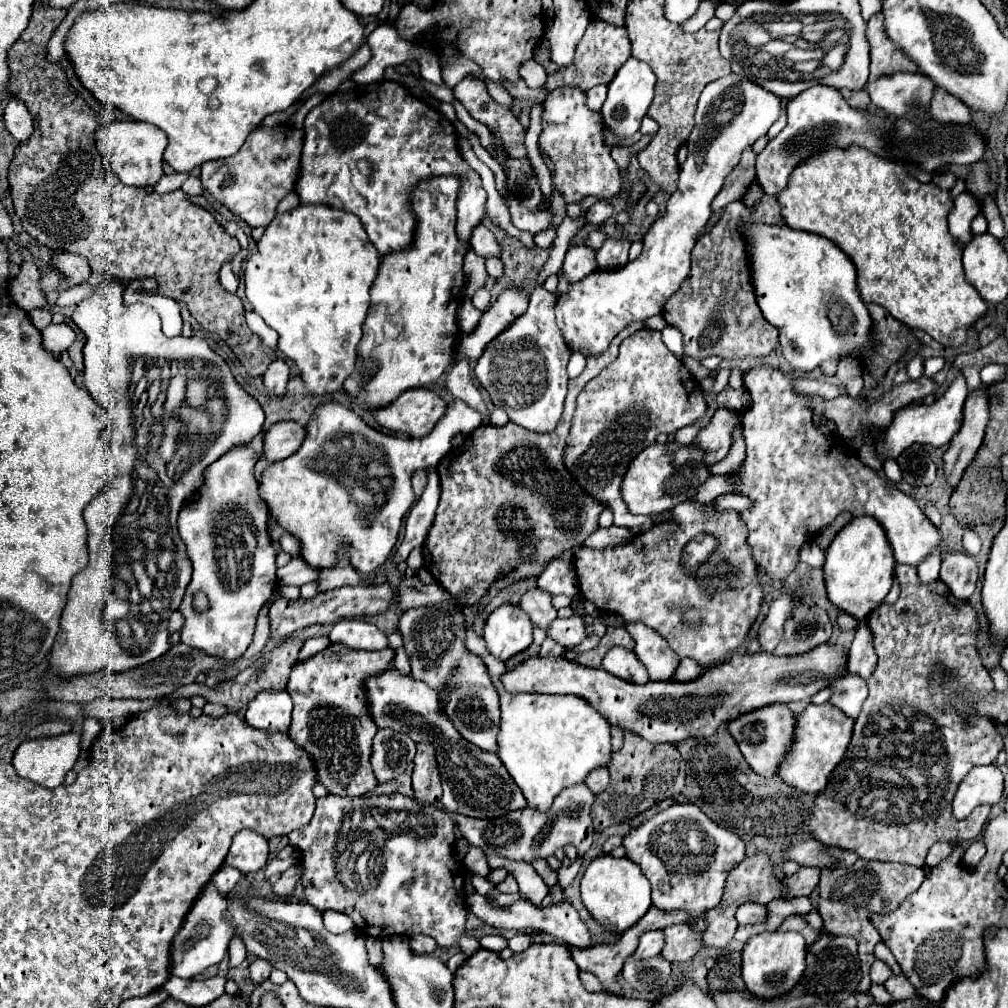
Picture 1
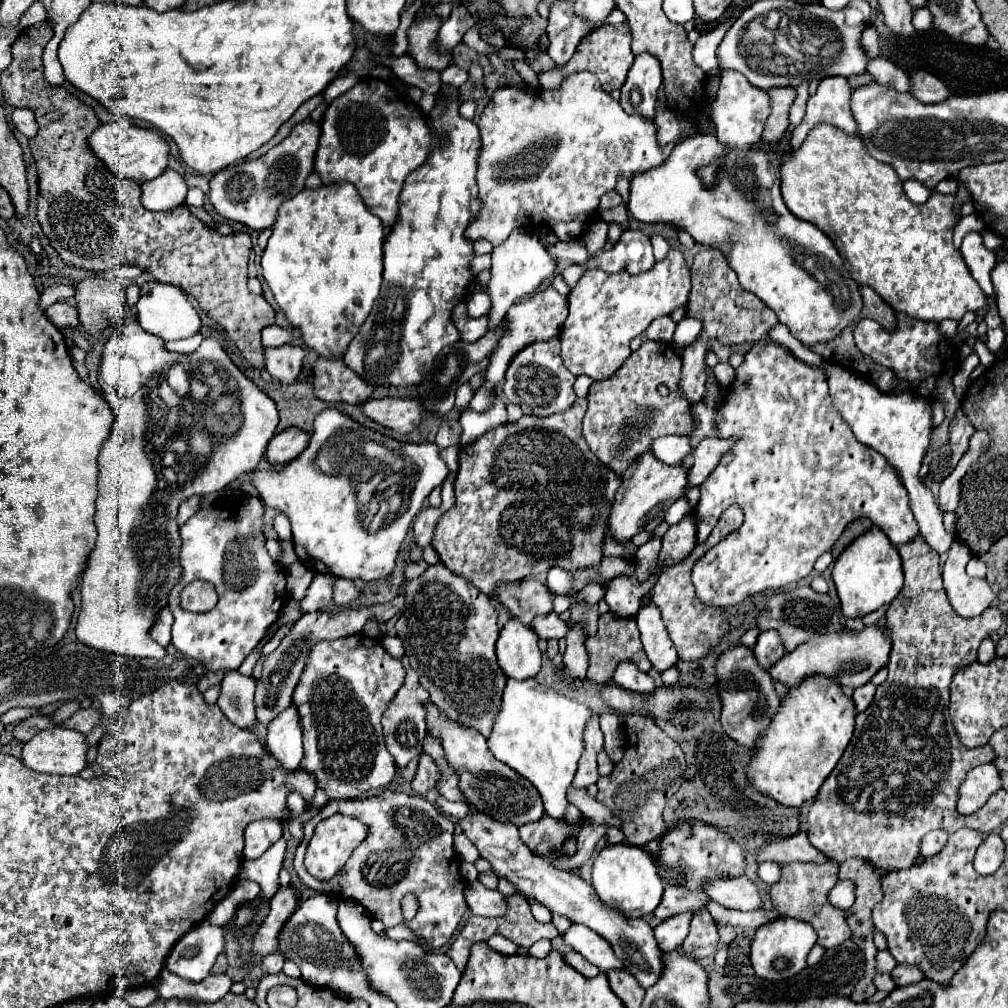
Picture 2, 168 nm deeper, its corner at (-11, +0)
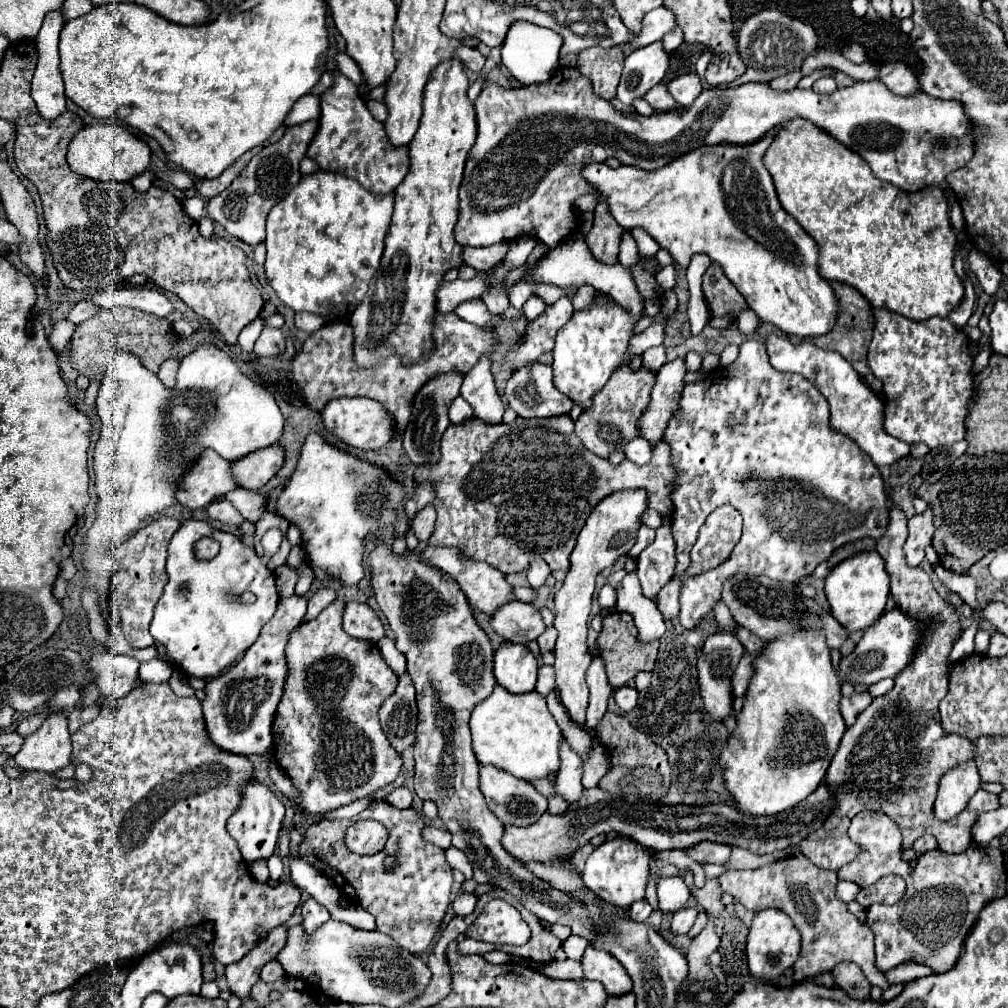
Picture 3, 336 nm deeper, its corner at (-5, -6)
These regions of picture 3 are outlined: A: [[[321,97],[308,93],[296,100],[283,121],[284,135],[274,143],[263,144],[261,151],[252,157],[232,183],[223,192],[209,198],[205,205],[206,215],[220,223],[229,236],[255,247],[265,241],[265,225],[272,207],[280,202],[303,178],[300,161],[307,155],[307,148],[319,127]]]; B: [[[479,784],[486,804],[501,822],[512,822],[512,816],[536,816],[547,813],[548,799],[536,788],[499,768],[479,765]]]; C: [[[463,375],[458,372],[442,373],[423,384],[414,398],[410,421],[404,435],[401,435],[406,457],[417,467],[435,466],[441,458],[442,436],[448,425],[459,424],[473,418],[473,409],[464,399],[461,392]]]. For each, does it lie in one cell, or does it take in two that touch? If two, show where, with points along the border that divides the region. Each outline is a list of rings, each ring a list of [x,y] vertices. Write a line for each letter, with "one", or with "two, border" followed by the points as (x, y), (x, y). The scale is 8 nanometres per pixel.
A: two, border (318, 119), (310, 119), (297, 125), (286, 127)
B: one
C: two, border (459, 395), (451, 402), (447, 410), (447, 416), (451, 423)

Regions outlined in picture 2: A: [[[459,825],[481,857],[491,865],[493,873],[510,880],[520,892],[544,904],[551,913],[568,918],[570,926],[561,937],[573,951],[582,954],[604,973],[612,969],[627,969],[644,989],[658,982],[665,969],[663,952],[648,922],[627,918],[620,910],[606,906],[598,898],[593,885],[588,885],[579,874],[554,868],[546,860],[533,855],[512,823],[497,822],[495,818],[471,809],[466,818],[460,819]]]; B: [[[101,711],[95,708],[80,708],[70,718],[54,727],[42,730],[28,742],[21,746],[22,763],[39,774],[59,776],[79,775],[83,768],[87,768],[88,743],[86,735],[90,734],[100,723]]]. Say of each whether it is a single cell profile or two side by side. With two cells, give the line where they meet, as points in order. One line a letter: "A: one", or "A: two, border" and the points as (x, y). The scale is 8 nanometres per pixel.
A: two, border (570, 923), (577, 922), (586, 925), (603, 937), (623, 967)
B: two, border (60, 725), (80, 731), (85, 735)

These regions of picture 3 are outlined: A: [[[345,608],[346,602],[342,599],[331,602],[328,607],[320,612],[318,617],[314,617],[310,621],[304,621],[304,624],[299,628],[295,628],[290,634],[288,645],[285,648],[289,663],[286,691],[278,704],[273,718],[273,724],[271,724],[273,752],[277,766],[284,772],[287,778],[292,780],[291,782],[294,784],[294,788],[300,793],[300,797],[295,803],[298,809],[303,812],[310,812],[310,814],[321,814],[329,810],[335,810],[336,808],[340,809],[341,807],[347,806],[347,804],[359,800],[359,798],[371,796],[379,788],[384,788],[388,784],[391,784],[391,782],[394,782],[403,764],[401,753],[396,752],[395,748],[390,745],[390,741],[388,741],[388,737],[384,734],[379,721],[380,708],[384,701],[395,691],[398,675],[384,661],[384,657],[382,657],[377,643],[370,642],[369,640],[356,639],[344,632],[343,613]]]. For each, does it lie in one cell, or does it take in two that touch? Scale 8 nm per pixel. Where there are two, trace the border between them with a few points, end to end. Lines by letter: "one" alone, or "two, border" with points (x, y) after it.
A: one

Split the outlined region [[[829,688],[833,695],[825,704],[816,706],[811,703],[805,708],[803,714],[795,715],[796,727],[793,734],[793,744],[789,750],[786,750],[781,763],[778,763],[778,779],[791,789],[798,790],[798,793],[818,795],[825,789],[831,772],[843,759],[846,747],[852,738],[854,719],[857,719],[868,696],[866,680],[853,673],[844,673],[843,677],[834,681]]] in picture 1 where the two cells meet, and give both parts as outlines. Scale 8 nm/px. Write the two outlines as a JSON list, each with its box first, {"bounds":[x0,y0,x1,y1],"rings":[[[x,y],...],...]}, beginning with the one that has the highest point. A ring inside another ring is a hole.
[{"bounds":[828,672,868,719],"rings":[[[846,672],[843,677],[834,681],[829,688],[833,692],[831,699],[828,700],[829,704],[836,706],[849,718],[857,719],[868,696],[866,680],[858,675]]]},{"bounds":[778,701,854,795],"rings":[[[827,701],[816,706],[809,704],[803,714],[795,715],[793,744],[778,763],[778,779],[798,793],[818,795],[825,789],[834,767],[841,762],[852,738],[854,719]]]}]

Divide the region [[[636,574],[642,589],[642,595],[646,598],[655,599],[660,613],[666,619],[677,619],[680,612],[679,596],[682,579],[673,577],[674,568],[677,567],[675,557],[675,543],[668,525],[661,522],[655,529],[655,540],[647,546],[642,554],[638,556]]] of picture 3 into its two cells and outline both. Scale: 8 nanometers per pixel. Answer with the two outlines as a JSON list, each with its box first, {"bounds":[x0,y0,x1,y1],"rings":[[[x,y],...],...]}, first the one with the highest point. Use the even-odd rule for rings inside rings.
[{"bounds":[636,522,677,599],"rings":[[[661,522],[656,527],[654,542],[636,560],[642,595],[655,599],[666,583],[672,580],[677,567],[674,538],[668,525]]]},{"bounds":[655,577,681,619],"rings":[[[672,577],[672,580],[667,582],[666,586],[655,597],[658,610],[666,619],[677,619],[680,612],[679,596],[681,584],[681,578]]]}]

